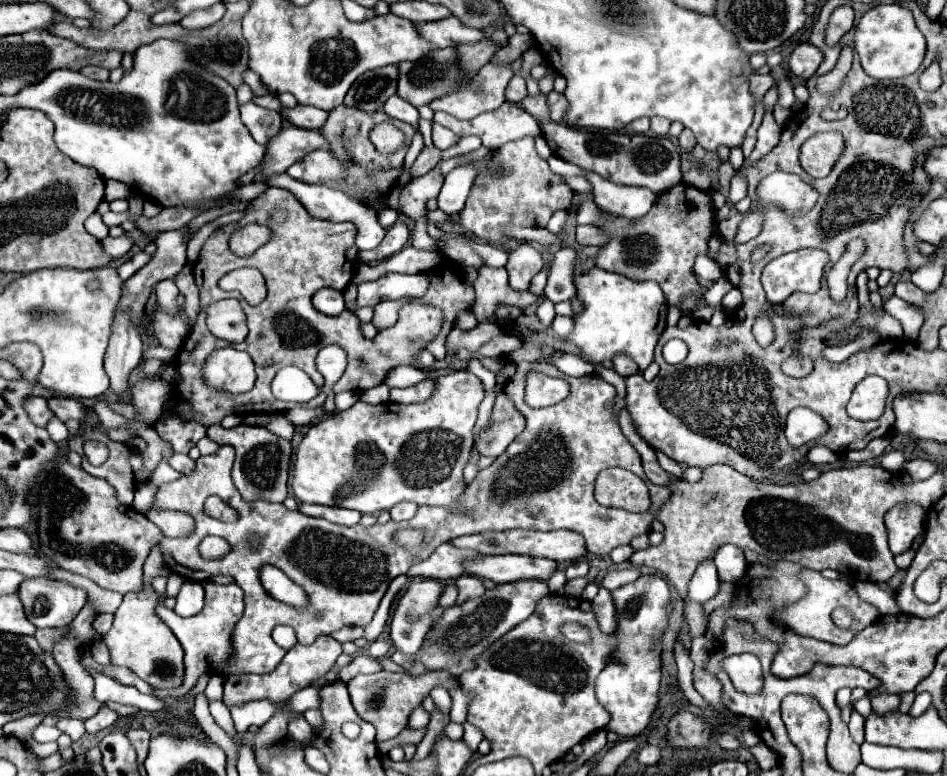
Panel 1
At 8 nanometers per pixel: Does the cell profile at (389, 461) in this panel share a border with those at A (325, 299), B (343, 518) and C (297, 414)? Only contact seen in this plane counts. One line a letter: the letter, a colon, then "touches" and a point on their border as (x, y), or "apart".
A: apart
B: touches (332, 506)
C: touches (317, 420)

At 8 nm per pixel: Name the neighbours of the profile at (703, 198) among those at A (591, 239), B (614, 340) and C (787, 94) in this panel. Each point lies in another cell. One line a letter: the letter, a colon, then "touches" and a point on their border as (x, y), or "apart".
A: touches (606, 234)
B: touches (637, 280)
C: apart

